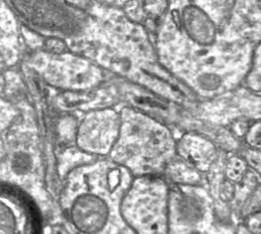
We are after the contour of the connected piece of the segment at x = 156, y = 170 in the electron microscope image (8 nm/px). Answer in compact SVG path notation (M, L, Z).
M129 105L119 107L120 132L108 154L113 162L127 167L134 177L163 176L166 166L177 157L177 132Z

